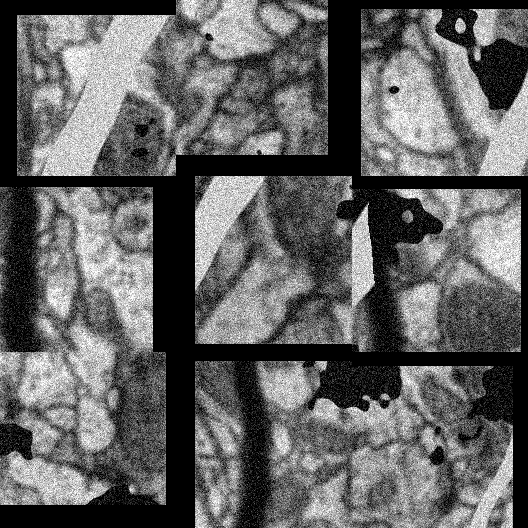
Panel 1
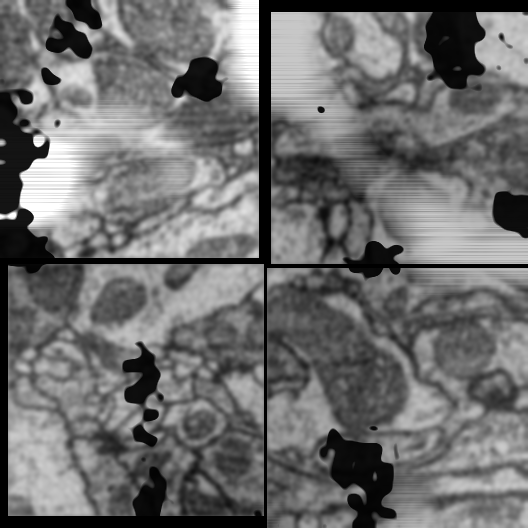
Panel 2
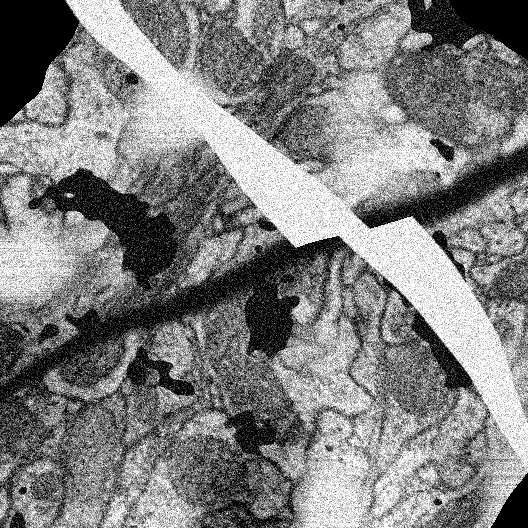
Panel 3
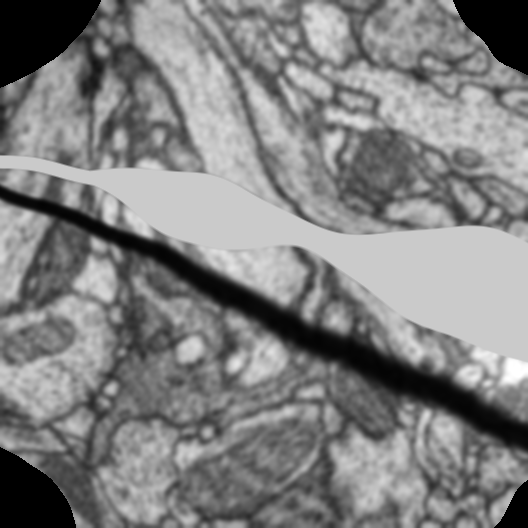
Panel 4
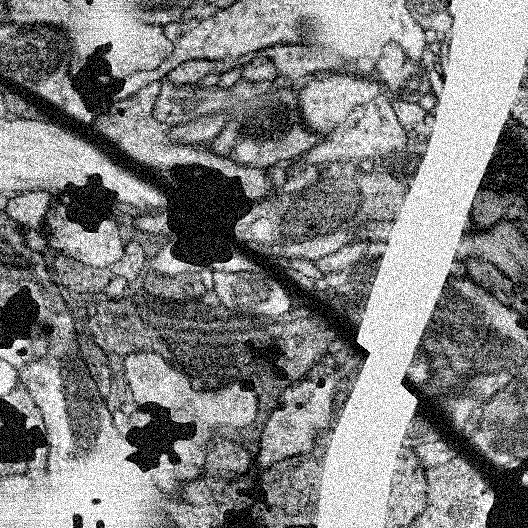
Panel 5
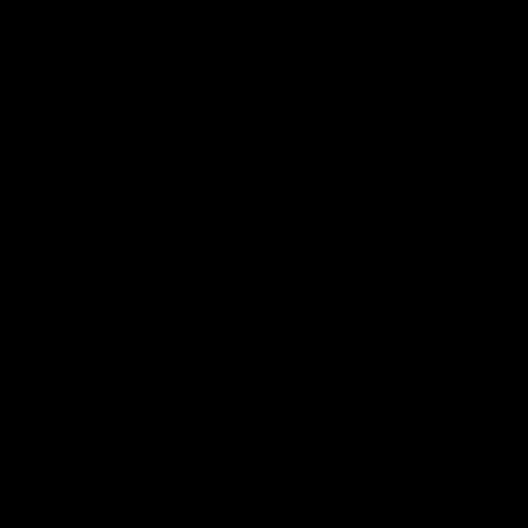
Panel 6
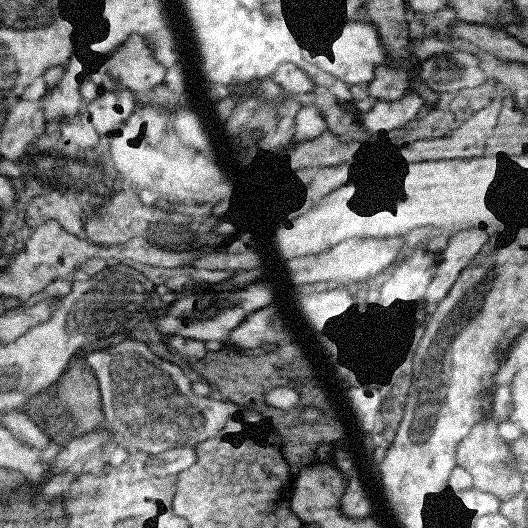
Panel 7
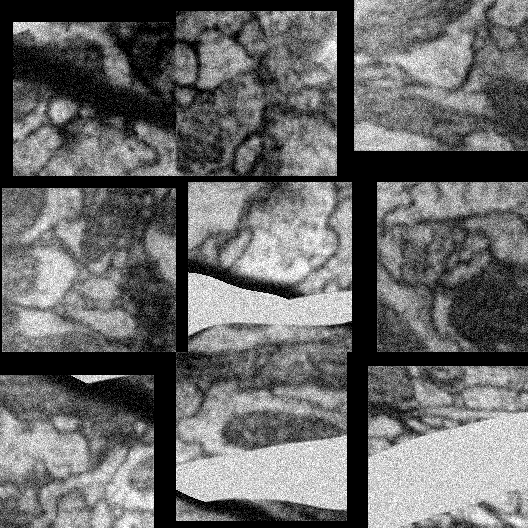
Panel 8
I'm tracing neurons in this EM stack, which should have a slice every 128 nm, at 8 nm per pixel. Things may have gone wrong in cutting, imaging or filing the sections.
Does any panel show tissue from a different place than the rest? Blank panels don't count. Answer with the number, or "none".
none

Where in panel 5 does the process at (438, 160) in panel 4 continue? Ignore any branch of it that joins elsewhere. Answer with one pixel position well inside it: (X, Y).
(257, 69)

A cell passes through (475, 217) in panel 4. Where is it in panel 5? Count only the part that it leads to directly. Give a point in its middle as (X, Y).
(297, 63)

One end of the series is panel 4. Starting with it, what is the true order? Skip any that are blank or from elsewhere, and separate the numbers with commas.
4, 7, 5, 1, 8, 2, 3

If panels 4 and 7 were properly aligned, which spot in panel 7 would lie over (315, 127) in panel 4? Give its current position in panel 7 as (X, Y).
(315, 130)

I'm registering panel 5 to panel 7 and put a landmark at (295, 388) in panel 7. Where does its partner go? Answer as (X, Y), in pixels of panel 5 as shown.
(247, 370)

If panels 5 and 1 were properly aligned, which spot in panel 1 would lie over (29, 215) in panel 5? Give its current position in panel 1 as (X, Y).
(402, 39)

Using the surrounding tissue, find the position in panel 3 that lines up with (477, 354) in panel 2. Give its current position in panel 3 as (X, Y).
(205, 483)

